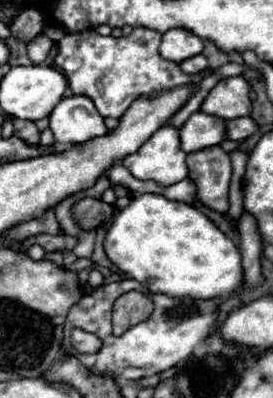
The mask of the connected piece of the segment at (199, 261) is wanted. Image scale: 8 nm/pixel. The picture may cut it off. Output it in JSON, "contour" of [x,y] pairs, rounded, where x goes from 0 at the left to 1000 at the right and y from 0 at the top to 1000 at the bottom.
{"contour":[[[495,490],[392,575],[385,636],[553,736],[832,751],[890,716],[883,636],[861,611],[722,515],[626,505],[597,490]]]}

